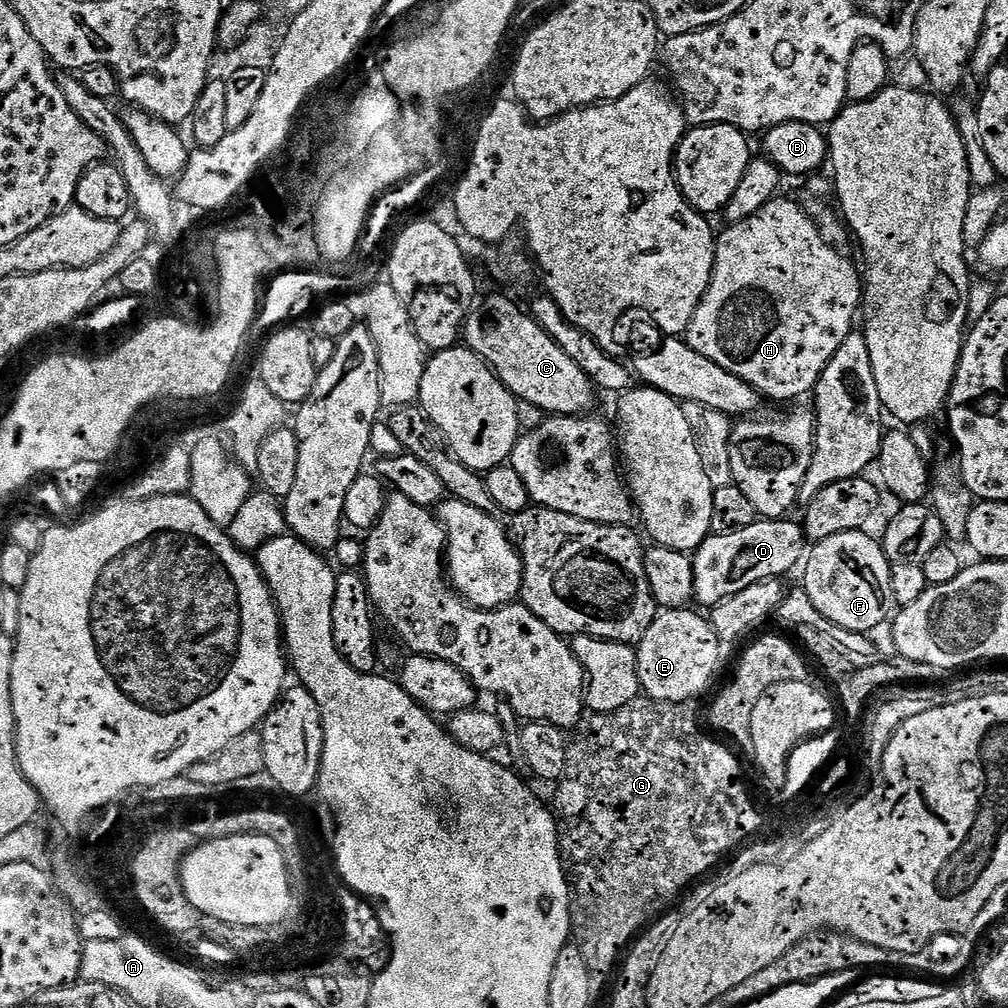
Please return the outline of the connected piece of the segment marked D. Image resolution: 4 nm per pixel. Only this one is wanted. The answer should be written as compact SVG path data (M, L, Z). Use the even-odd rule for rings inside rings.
M760 518L754 526L746 526L746 530L734 530L725 536L709 534L692 556L695 603L705 604L705 609L711 610L723 600L746 590L746 586L754 586L754 582L784 578L796 563L801 563L804 544L804 529L792 518Z

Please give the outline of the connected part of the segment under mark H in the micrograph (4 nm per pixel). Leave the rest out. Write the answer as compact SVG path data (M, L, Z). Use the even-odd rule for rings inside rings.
M775 198L768 204L762 206L752 217L736 223L729 223L728 229L722 231L716 238L716 265L712 271L712 281L706 290L706 294L700 299L698 310L690 322L686 333L686 342L698 354L710 358L710 362L718 362L722 370L730 370L730 374L738 374L742 382L746 382L760 393L761 397L772 400L796 400L799 396L804 396L815 389L816 383L820 381L822 370L836 355L836 351L844 342L853 335L852 323L857 323L858 313L862 308L864 299L864 285L862 283L862 272L859 267L852 265L852 260L848 256L843 256L832 244L824 241L824 236L820 233L820 228L795 204L792 200L782 200Z

